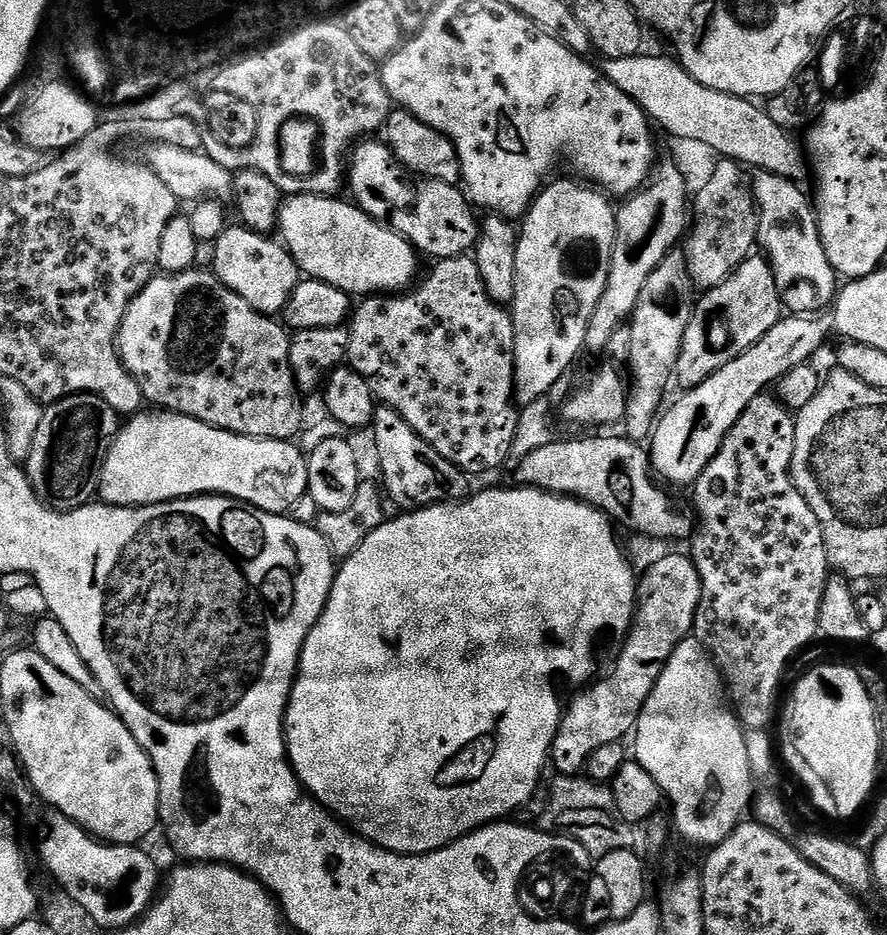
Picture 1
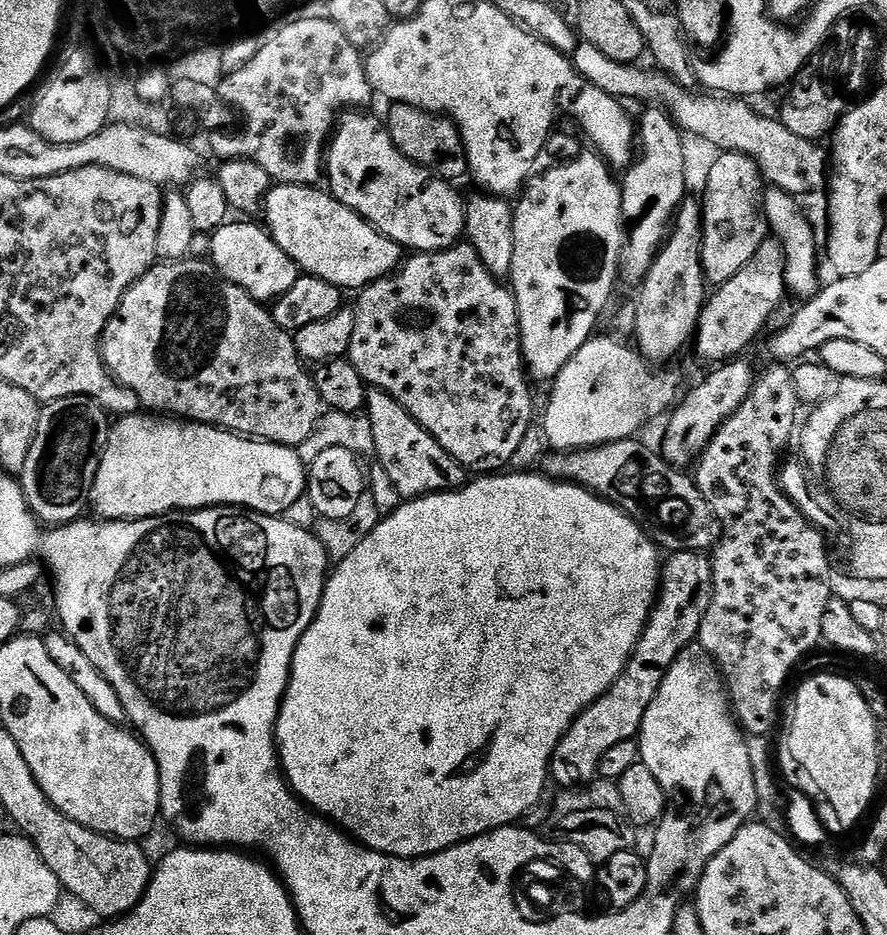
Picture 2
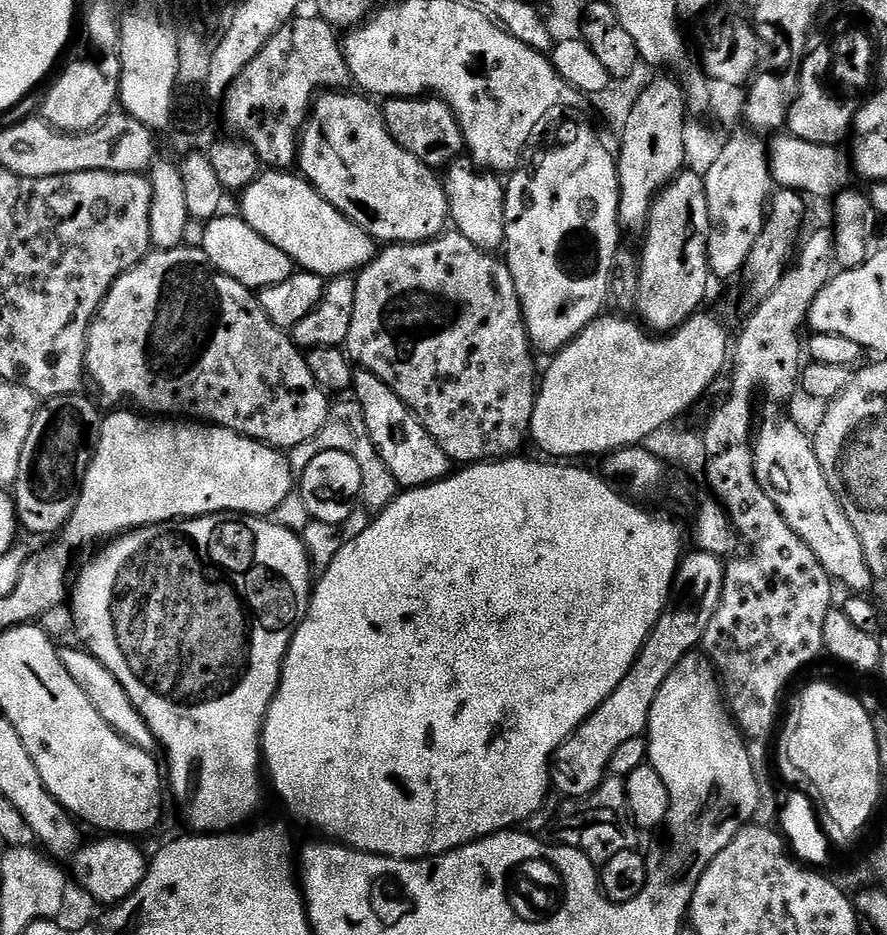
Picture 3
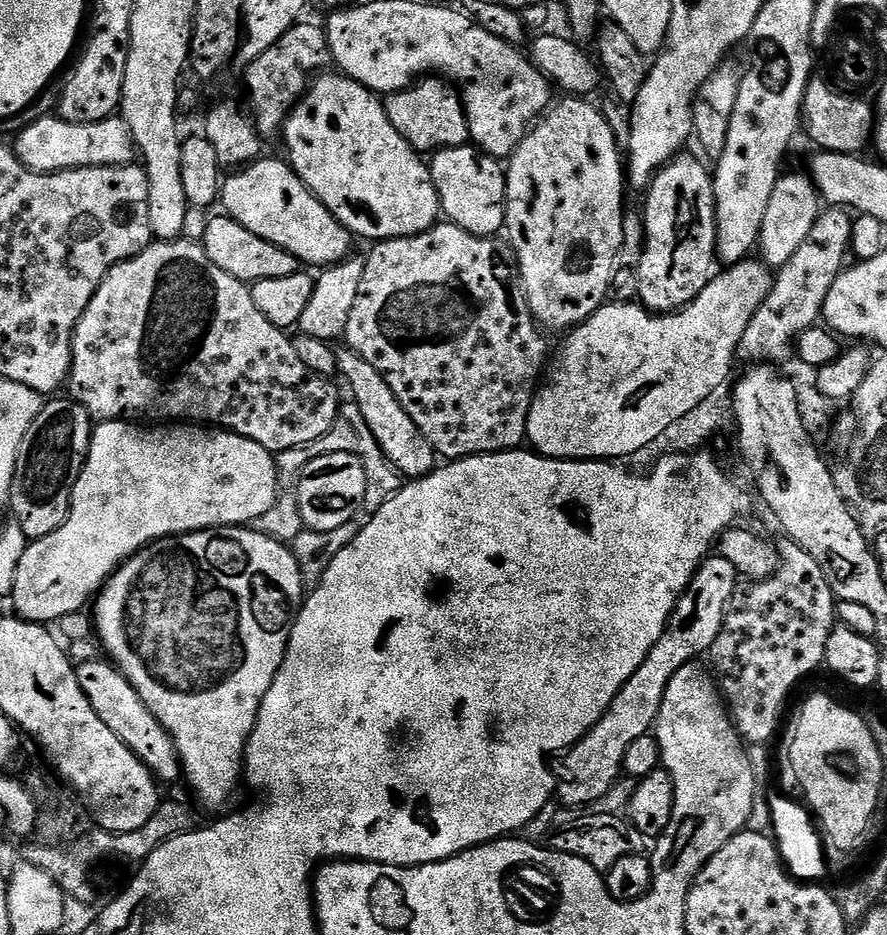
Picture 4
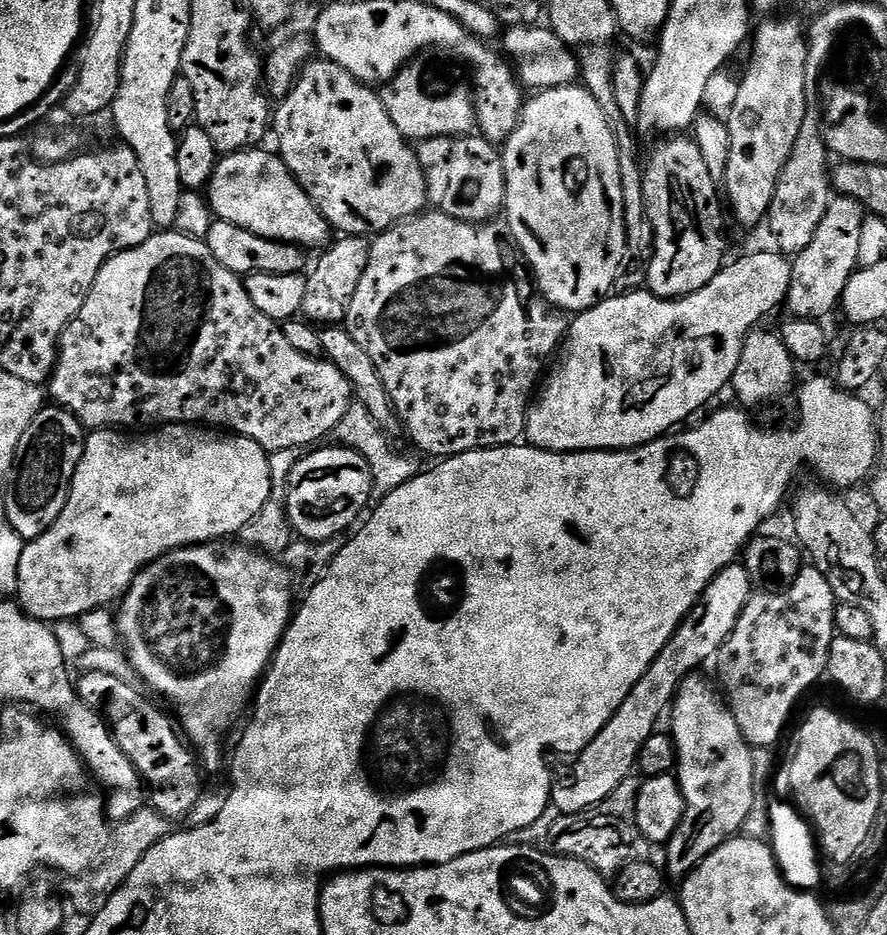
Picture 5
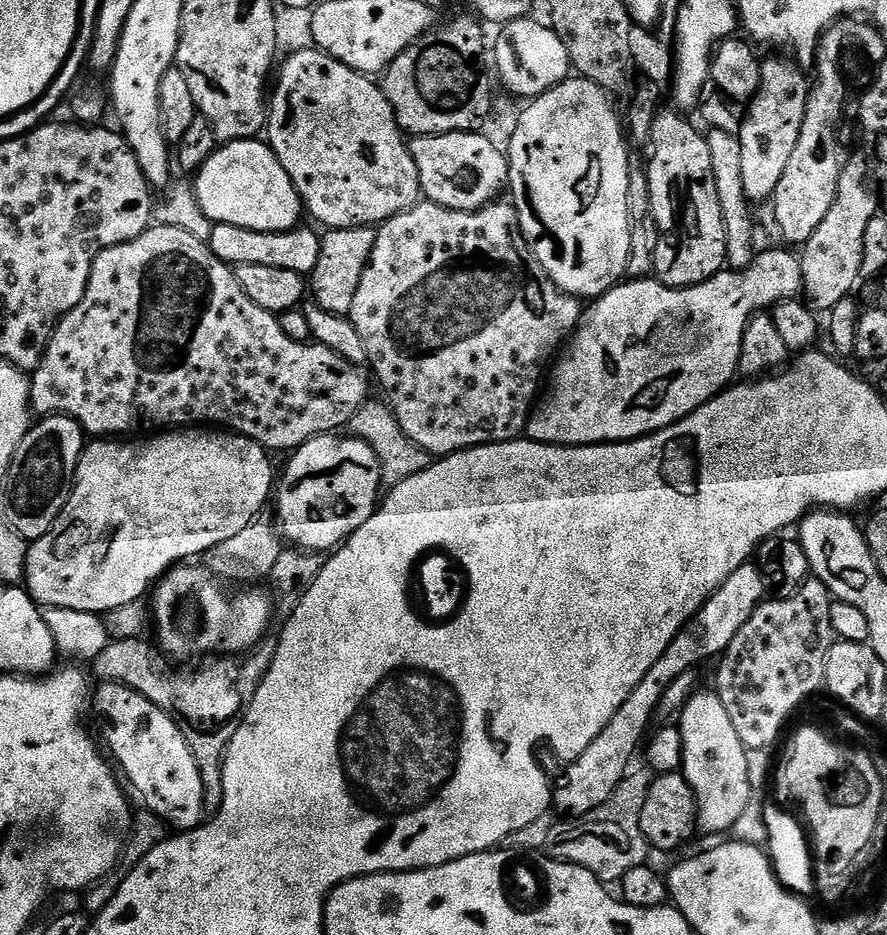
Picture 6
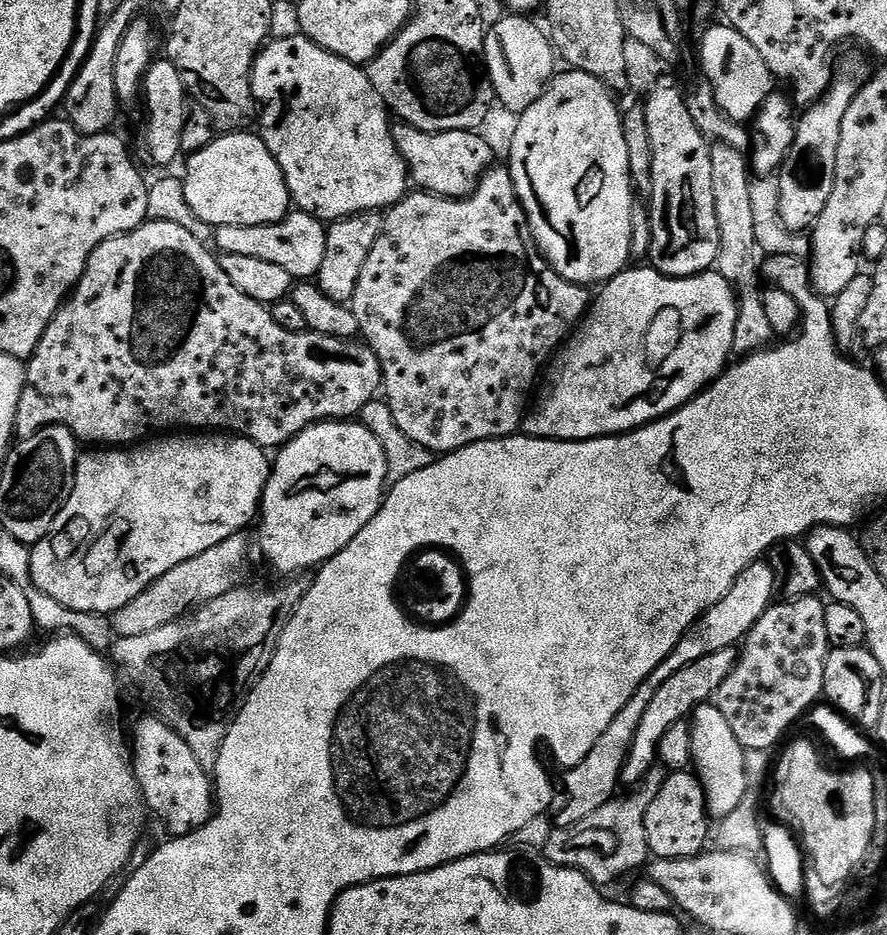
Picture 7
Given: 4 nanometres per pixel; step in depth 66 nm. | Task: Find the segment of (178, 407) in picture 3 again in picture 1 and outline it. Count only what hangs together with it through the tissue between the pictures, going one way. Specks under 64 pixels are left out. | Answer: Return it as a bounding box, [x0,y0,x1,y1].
[116,266,301,441]

